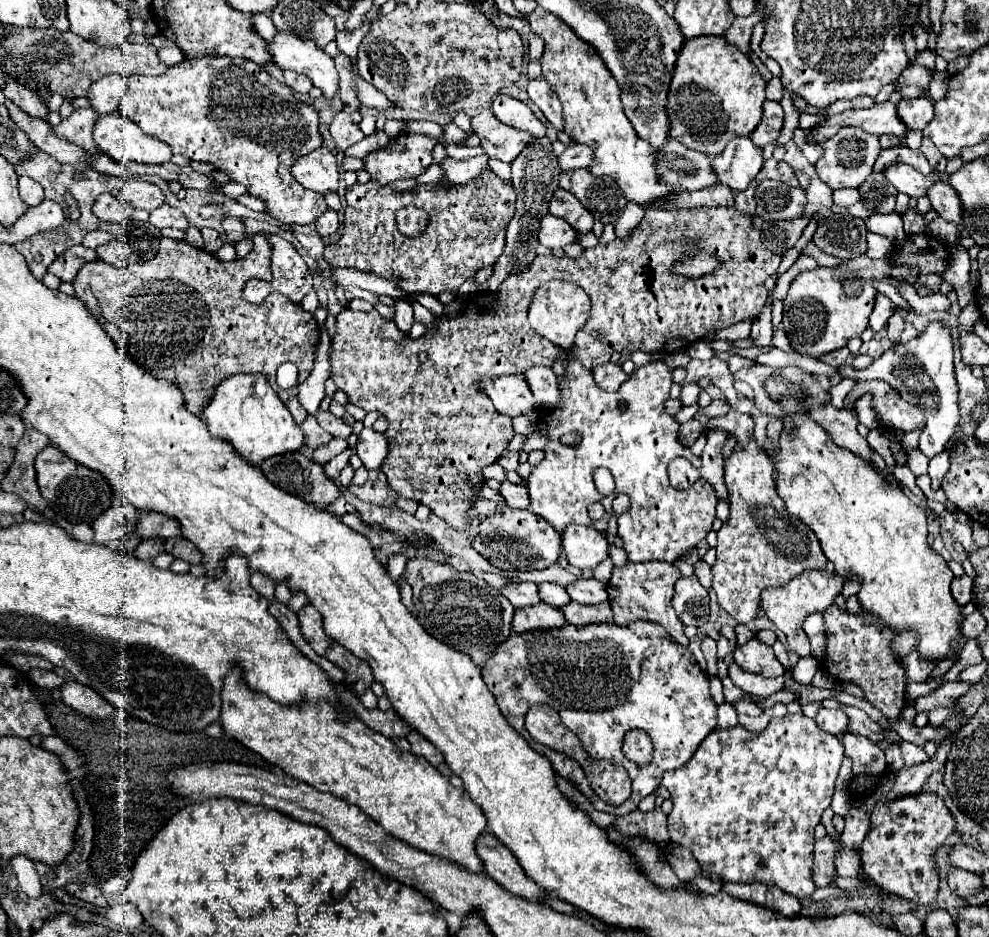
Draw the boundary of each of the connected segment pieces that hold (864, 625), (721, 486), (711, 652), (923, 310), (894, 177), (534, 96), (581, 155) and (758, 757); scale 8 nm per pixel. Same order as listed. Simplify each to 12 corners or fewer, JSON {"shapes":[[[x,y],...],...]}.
{"shapes":[[[825,610],[833,680],[853,682],[887,718],[907,676],[879,616]],[[727,434],[707,436],[699,474],[717,498],[729,502],[723,480],[723,444]],[[705,636],[701,642],[706,673],[716,677],[718,672],[716,641]],[[912,285],[897,288],[919,315],[948,311],[950,300],[939,292],[920,297]],[[893,164],[883,174],[899,192],[911,198],[941,178],[925,174],[907,164]],[[545,78],[529,80],[529,98],[561,130],[561,102]],[[567,146],[557,158],[561,172],[587,168],[593,152],[587,146]],[[805,714],[663,774],[669,838],[811,898],[845,754]]]}

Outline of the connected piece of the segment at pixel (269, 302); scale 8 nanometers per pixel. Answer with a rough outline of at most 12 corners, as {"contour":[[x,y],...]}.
{"contour":[[163,238],[85,264],[73,288],[119,350],[201,416],[219,382],[311,374],[319,324],[243,298],[273,246],[221,262]]}

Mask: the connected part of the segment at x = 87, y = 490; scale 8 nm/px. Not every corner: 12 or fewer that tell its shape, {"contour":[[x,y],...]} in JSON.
{"contour":[[55,446],[35,458],[37,486],[71,524],[111,506],[105,478]]}

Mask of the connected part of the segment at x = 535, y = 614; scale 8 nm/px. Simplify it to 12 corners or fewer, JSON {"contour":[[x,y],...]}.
{"contour":[[549,604],[517,608],[513,632],[563,626],[565,616]]}

